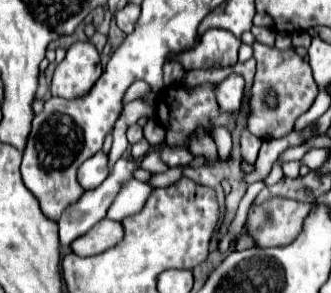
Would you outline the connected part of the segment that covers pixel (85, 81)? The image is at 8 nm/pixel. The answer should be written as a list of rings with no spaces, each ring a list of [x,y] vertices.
[[[76,41],[68,47],[62,63],[56,65],[50,91],[56,97],[76,99],[92,89],[92,83],[102,75],[100,55],[90,41]]]

